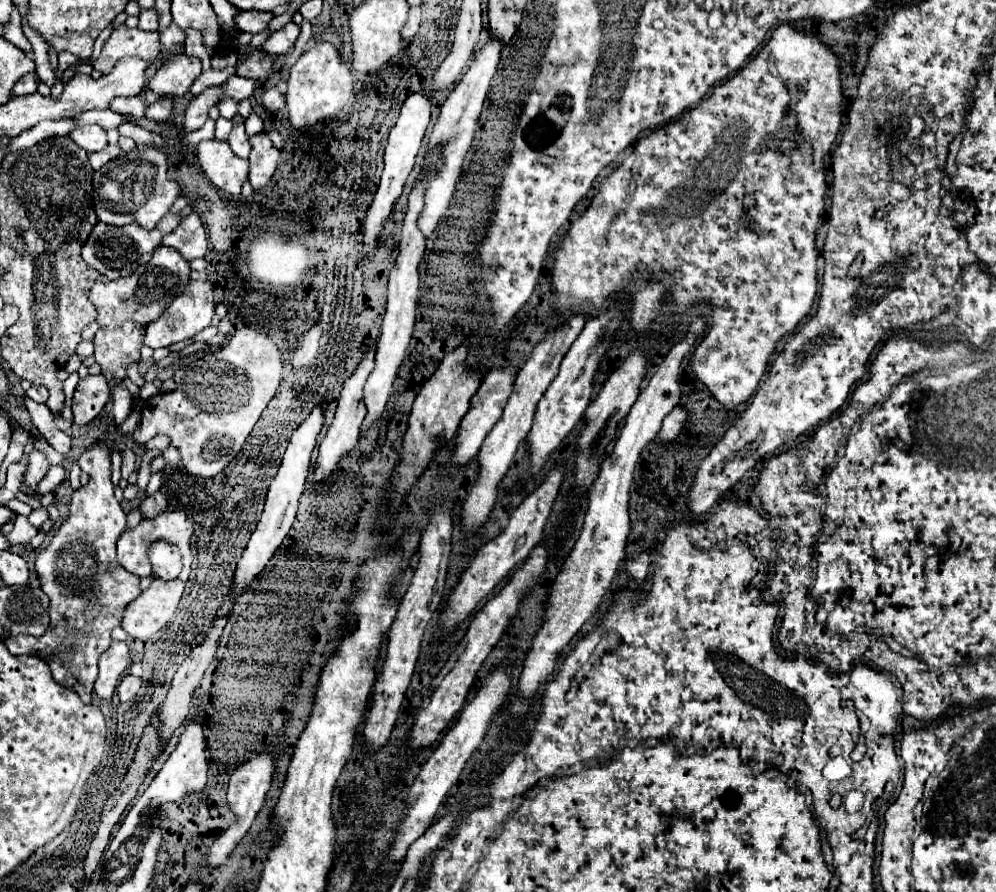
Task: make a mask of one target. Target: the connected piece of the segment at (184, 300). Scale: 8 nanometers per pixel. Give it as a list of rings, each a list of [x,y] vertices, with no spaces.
[[[190,281],[186,287],[188,287],[188,289],[186,289],[182,295],[178,295],[178,297],[168,305],[168,309],[160,315],[160,319],[152,321],[152,323],[146,327],[144,345],[152,347],[152,349],[168,347],[168,345],[172,345],[172,343],[178,343],[178,341],[184,341],[184,339],[194,337],[198,331],[206,329],[206,327],[212,323],[212,317],[214,317],[212,285],[210,285],[208,281]]]

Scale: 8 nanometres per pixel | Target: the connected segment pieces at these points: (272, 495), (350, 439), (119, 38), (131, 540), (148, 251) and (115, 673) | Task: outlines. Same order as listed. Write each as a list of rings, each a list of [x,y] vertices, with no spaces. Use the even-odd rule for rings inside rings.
[[[320,401],[312,411],[310,415],[306,417],[306,421],[294,431],[288,447],[286,447],[286,455],[282,457],[282,463],[280,463],[280,469],[278,469],[278,475],[274,477],[270,489],[268,489],[268,497],[266,497],[266,505],[264,505],[264,511],[262,511],[262,517],[244,549],[244,555],[236,567],[236,579],[234,579],[234,585],[232,585],[232,595],[224,601],[224,605],[218,609],[218,615],[226,615],[230,613],[232,609],[232,601],[236,595],[240,595],[248,583],[266,567],[268,559],[274,555],[274,551],[280,547],[282,539],[288,535],[292,523],[294,523],[294,517],[296,517],[296,509],[298,509],[298,499],[304,491],[304,483],[306,483],[306,477],[308,477],[308,469],[310,469],[310,457],[312,457],[312,449],[316,447],[316,439],[320,437],[322,429],[324,429],[324,423],[326,423],[326,405],[328,401]]]
[[[372,345],[366,355],[362,357],[362,361],[358,363],[356,371],[344,381],[344,389],[340,393],[340,399],[338,399],[338,409],[336,409],[336,415],[334,415],[334,421],[332,425],[328,427],[328,433],[324,437],[324,441],[320,443],[320,449],[318,449],[318,457],[316,457],[316,479],[322,481],[324,477],[328,477],[330,473],[334,473],[340,465],[340,457],[344,453],[350,453],[352,447],[358,443],[358,437],[360,437],[360,427],[364,423],[364,417],[366,417],[366,407],[364,407],[364,383],[368,379],[368,375],[372,373],[372,367],[374,367],[374,351],[376,351],[376,345]]]
[[[120,25],[104,43],[100,57],[94,61],[94,69],[98,69],[100,73],[110,73],[112,67],[124,57],[140,57],[152,61],[160,55],[158,37],[160,35],[156,31],[146,33],[140,29],[128,29],[126,25]]]
[[[184,510],[164,511],[154,519],[142,519],[138,527],[126,529],[124,535],[118,539],[118,561],[128,571],[134,571],[140,578],[152,575],[152,565],[148,563],[148,547],[156,539],[166,539],[168,543],[176,545],[180,549],[180,555],[188,555],[192,551],[192,519],[186,515]]]
[[[164,215],[158,223],[158,227],[154,229],[142,229],[136,223],[132,225],[124,225],[124,227],[108,227],[104,223],[96,223],[96,227],[92,229],[92,233],[88,235],[84,247],[82,247],[82,259],[96,269],[98,273],[106,275],[108,279],[118,279],[118,277],[126,277],[130,273],[136,271],[136,267],[148,263],[152,259],[152,251],[160,245],[162,237],[170,231],[176,229],[176,225],[180,223],[180,215]]]
[[[112,641],[112,645],[100,655],[100,673],[94,683],[94,693],[102,699],[110,699],[116,691],[118,681],[130,667],[130,653],[126,641]]]

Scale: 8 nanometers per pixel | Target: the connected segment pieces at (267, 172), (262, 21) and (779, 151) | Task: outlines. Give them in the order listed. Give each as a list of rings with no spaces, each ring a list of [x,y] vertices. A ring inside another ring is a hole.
[[[258,133],[250,137],[250,145],[252,145],[252,153],[250,153],[250,183],[252,187],[258,191],[262,187],[266,187],[266,183],[272,179],[278,159],[280,159],[280,151],[274,147],[274,143],[268,139],[266,133]]]
[[[242,11],[236,17],[236,25],[240,31],[248,31],[248,33],[260,33],[264,29],[268,29],[270,21],[272,21],[272,13],[262,13],[262,11]]]
[[[780,25],[772,33],[770,41],[762,47],[762,51],[754,59],[750,59],[742,71],[738,71],[726,83],[718,85],[708,99],[704,99],[700,105],[696,105],[694,109],[684,113],[678,121],[668,123],[668,125],[652,131],[644,139],[640,139],[636,143],[634,153],[618,167],[618,171],[614,171],[600,185],[598,195],[592,197],[592,203],[586,209],[586,213],[572,223],[566,239],[562,241],[562,245],[556,253],[554,281],[552,281],[552,287],[558,289],[558,295],[560,295],[556,299],[556,311],[564,313],[580,303],[592,303],[594,307],[600,307],[608,295],[628,291],[634,299],[630,323],[636,333],[648,333],[650,323],[656,321],[666,311],[680,315],[680,313],[686,313],[692,303],[706,301],[712,307],[710,325],[708,325],[706,337],[696,347],[696,353],[692,357],[692,363],[690,363],[692,371],[694,371],[696,379],[702,381],[720,403],[724,403],[724,407],[734,409],[736,405],[744,403],[756,391],[756,387],[766,371],[766,365],[768,365],[772,353],[776,351],[776,345],[784,337],[794,333],[798,323],[810,313],[810,307],[816,297],[816,287],[818,287],[816,263],[820,254],[816,248],[815,237],[818,217],[824,209],[824,193],[826,193],[824,153],[818,147],[818,143],[820,145],[834,143],[838,129],[841,127],[841,104],[842,87],[840,87],[840,73],[838,73],[836,55],[824,43],[820,43],[816,37],[806,35],[806,33],[798,33],[796,29],[792,29],[788,25]],[[790,87],[798,87],[800,95],[798,95],[798,91],[792,93]],[[672,187],[680,187],[680,191],[676,191],[676,195],[672,195],[672,199],[668,199],[668,203],[664,203],[664,211],[668,211],[668,219],[656,219],[656,203],[660,203],[660,199],[664,199],[664,195],[668,195],[668,191],[672,191]],[[632,281],[640,281],[640,283],[648,281],[648,285],[628,285]],[[664,291],[672,293],[668,309],[666,309],[666,303],[662,307],[662,293]]]

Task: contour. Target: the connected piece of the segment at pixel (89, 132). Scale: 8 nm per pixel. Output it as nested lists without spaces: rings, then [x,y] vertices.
[[[90,125],[90,127],[78,127],[70,133],[72,141],[82,147],[84,151],[102,151],[108,145],[106,139],[106,131],[100,129],[98,125]]]

